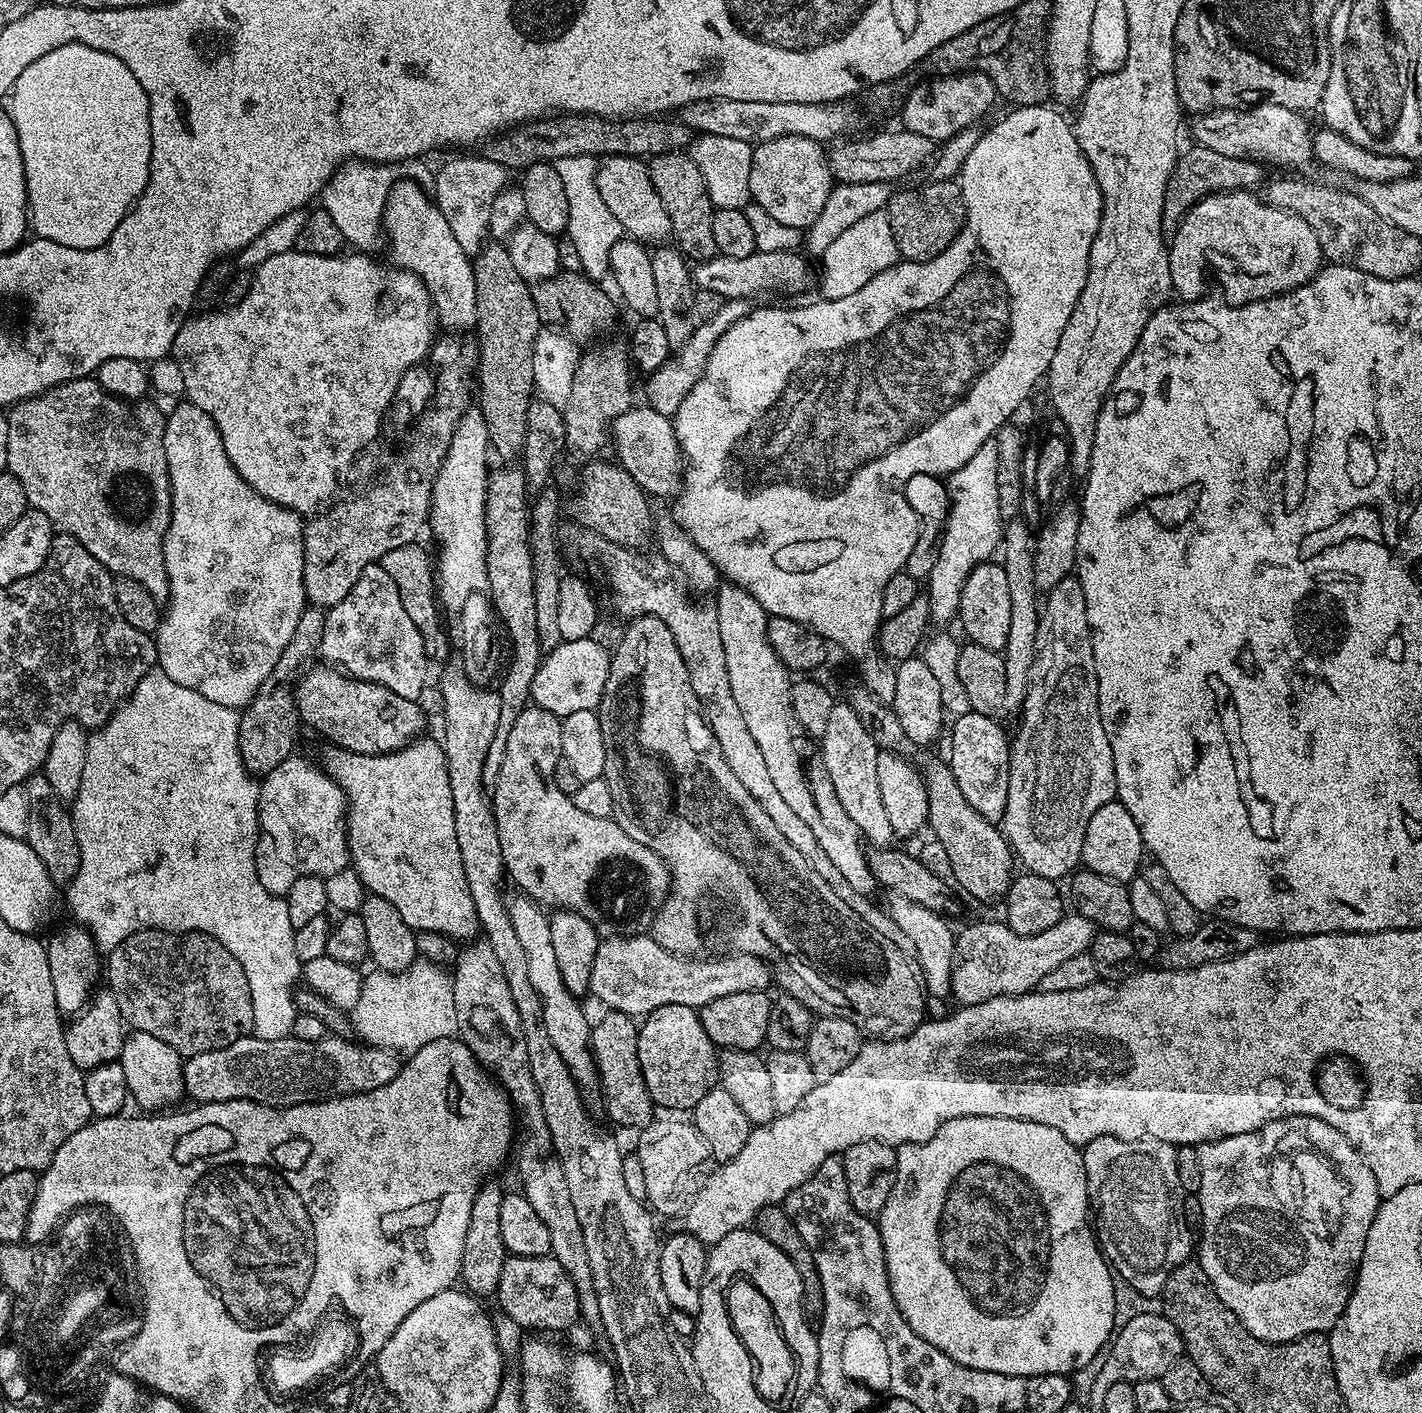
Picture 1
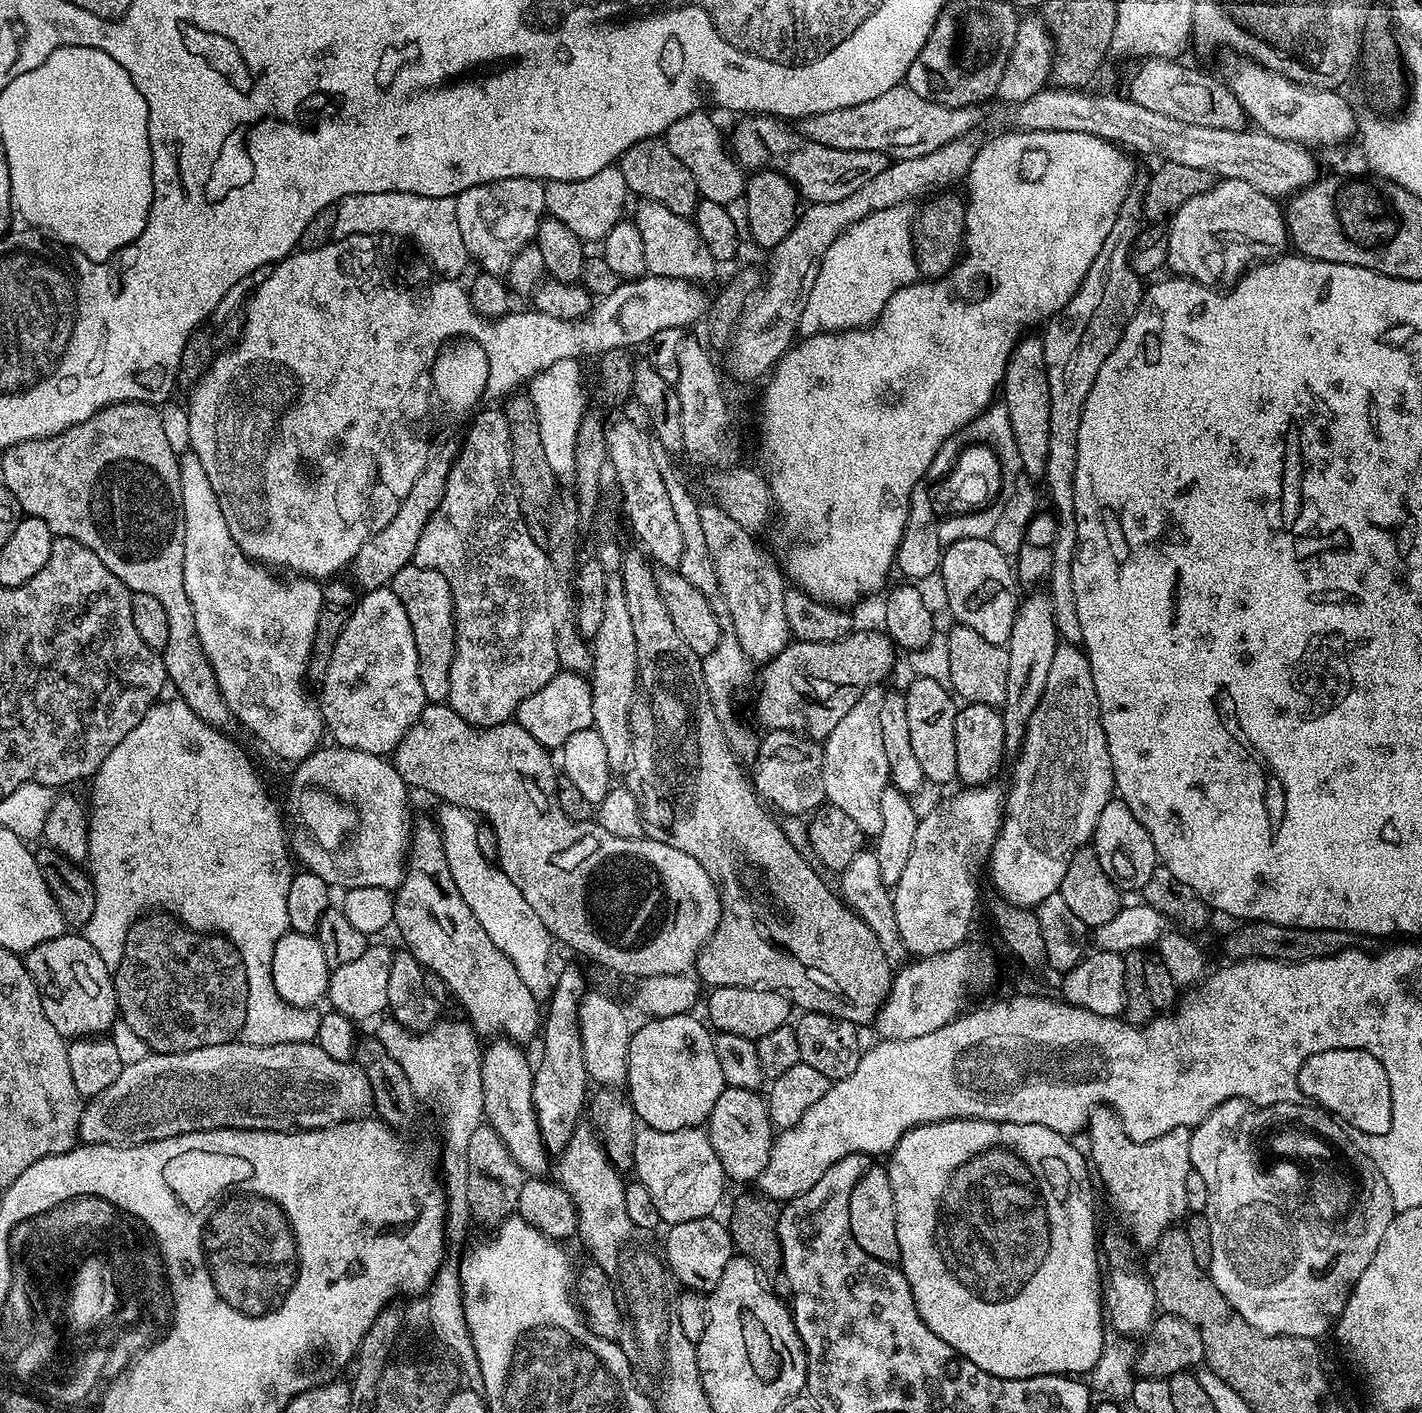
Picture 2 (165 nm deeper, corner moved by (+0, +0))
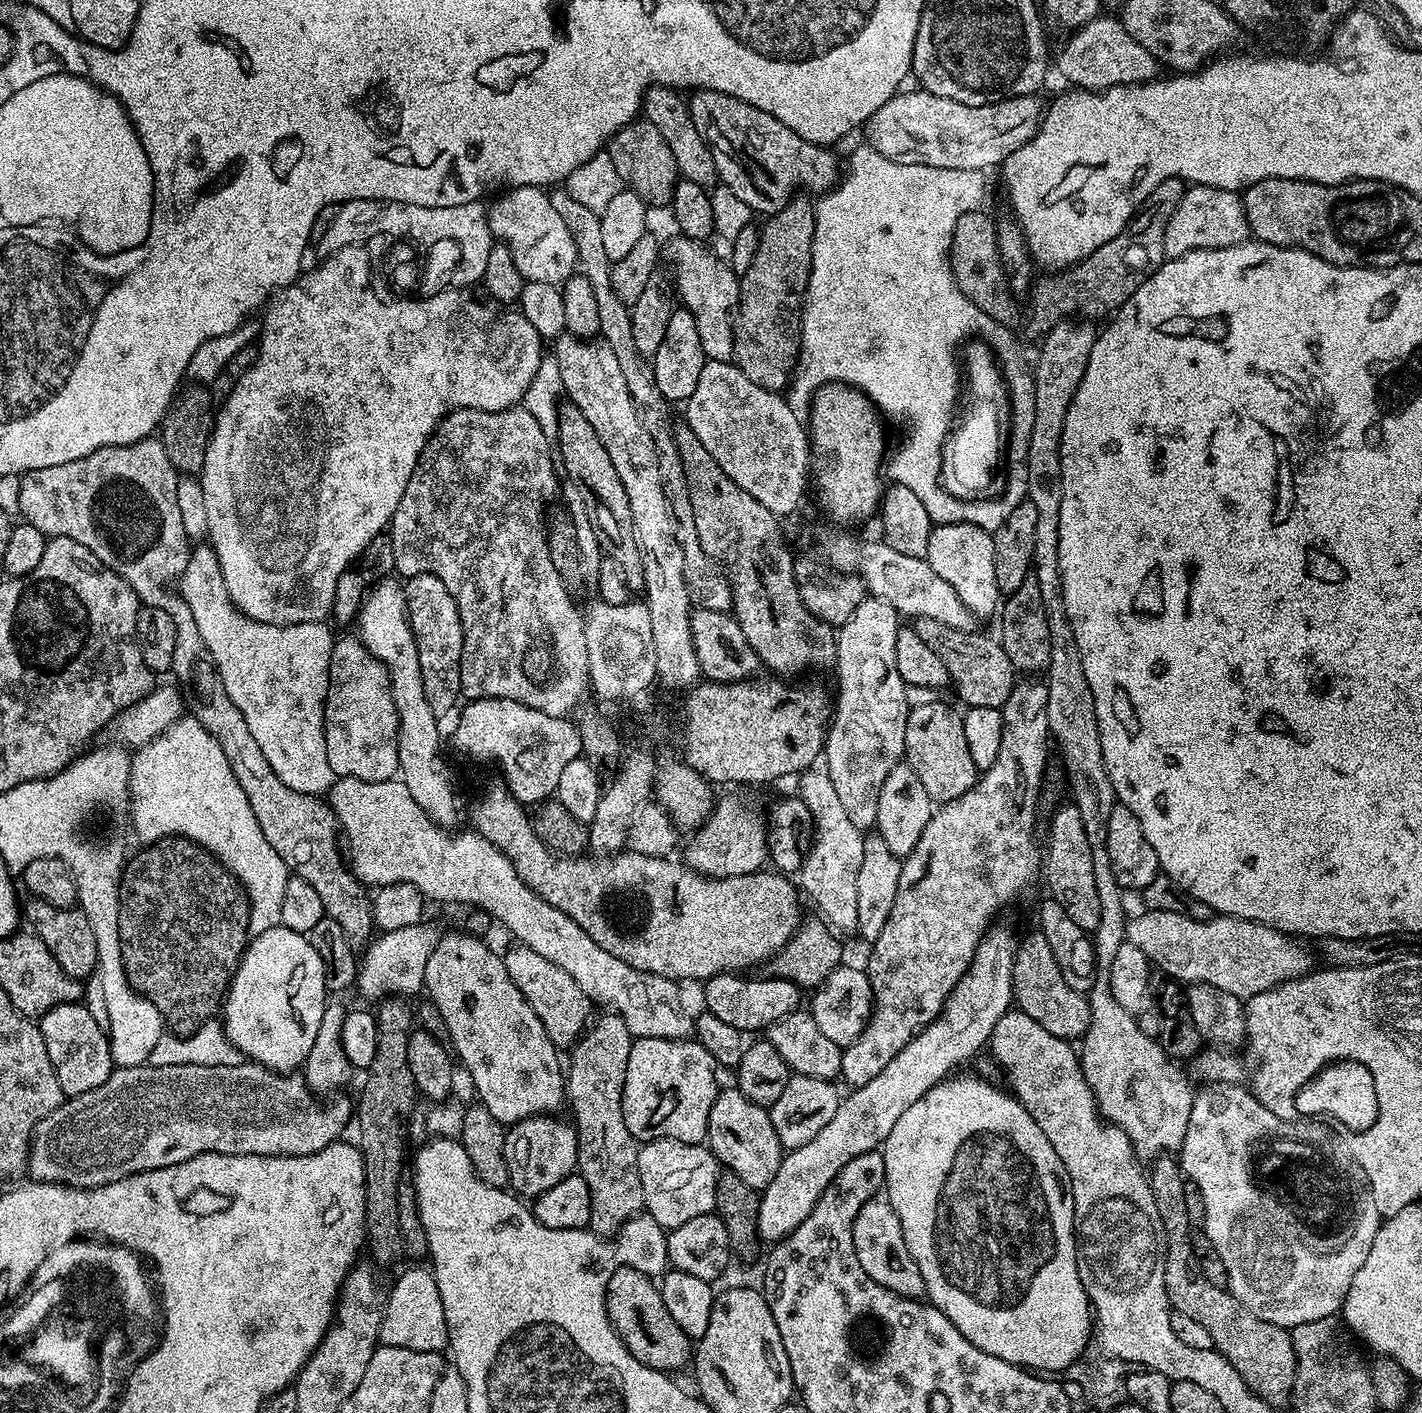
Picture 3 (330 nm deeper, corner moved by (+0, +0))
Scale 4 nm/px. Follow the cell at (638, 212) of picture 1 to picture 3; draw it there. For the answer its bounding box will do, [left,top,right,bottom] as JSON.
[662,234,740,361]

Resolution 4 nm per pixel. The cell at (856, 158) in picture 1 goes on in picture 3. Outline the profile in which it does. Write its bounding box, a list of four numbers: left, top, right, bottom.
[691,90,842,213]

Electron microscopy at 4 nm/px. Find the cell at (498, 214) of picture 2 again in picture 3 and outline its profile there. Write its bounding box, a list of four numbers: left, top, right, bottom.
[486,186,577,286]

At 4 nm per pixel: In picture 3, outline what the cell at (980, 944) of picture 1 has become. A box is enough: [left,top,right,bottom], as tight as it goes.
[1127,910,1314,1001]

